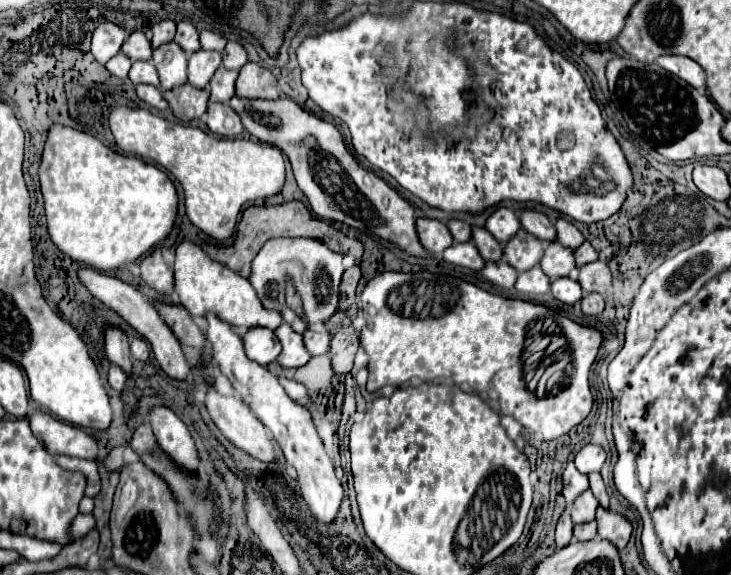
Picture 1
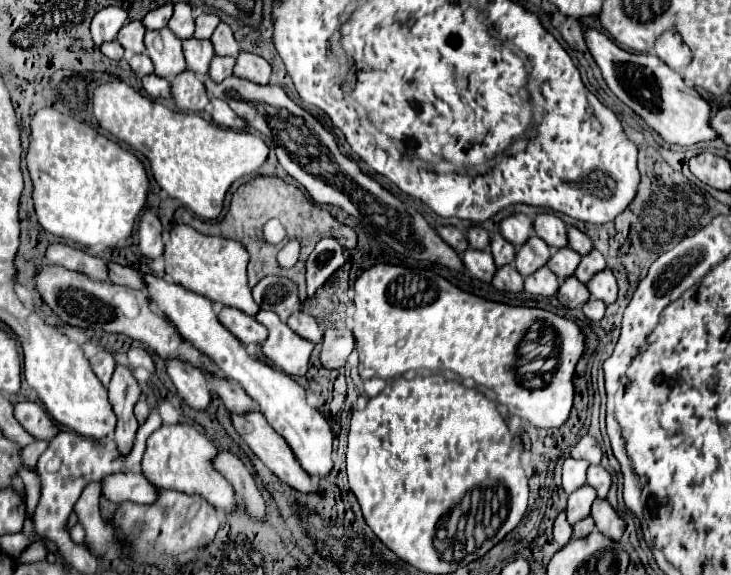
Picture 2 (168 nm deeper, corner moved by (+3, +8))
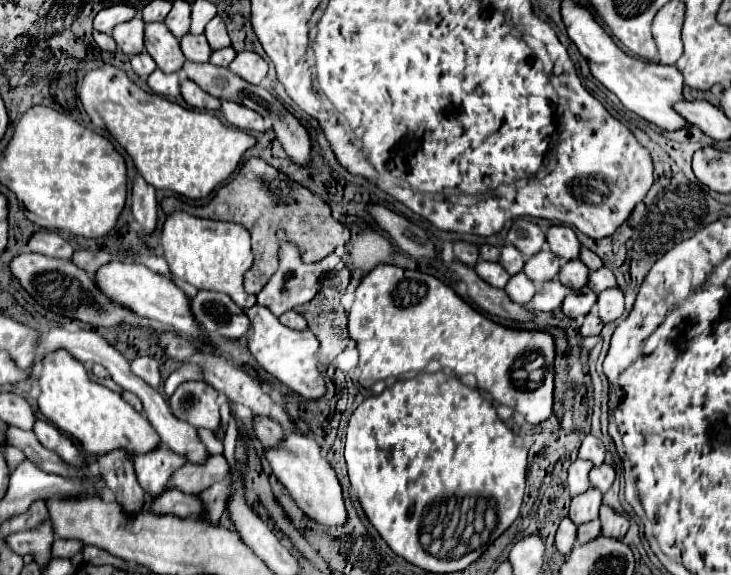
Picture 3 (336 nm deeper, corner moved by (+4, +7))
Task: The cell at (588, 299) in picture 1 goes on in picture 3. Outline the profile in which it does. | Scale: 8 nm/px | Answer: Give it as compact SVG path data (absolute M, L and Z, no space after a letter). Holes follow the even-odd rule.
M588 312L586 318L584 318L584 324L580 328L580 334L582 336L594 336L594 334L600 334L604 322L600 322L600 316L596 312Z

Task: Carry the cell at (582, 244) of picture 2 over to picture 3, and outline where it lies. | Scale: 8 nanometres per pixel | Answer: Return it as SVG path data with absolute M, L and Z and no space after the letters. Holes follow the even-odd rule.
M582 246L582 250L580 250L580 260L582 260L590 270L598 270L598 268L602 266L602 260L600 260L592 250L588 250L588 248L584 248L584 246Z

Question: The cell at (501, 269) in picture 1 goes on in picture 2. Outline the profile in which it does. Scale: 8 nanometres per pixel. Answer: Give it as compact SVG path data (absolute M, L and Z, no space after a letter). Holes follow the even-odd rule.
M505 265L501 269L497 269L495 277L493 277L493 285L499 291L511 291L511 293L519 293L523 291L523 275L517 273L515 265Z

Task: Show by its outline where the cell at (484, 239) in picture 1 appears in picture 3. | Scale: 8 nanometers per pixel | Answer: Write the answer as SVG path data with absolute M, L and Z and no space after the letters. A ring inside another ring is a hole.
M506 244L506 246L502 246L502 252L500 252L500 264L504 270L508 270L510 276L514 276L524 268L524 258L514 246Z

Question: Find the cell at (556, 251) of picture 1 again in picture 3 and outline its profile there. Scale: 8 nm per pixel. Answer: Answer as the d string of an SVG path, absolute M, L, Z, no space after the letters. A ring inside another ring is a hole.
M576 258L576 262L566 262L560 266L560 274L558 274L558 280L568 286L568 288L582 288L588 280L588 268Z

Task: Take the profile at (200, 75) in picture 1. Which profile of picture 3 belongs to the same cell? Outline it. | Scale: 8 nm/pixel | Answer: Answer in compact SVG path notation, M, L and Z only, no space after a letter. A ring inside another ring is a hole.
M186 34L180 38L180 48L186 56L186 60L190 62L198 62L198 64L206 64L210 60L212 48L208 46L204 34L194 36L194 34Z

